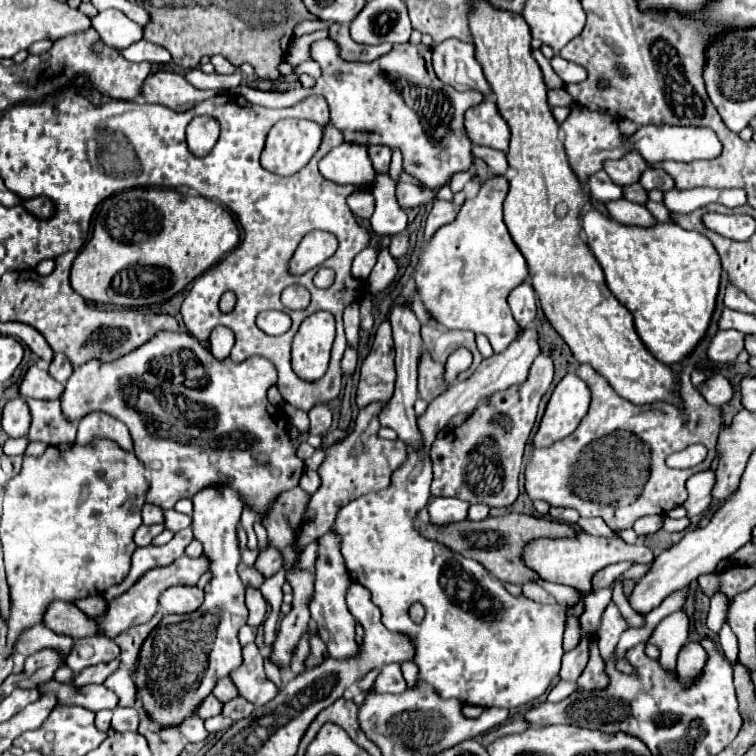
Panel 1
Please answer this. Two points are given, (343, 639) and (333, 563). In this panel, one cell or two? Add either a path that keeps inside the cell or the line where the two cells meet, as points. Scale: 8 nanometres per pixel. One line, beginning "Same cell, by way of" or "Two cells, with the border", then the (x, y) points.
Same cell, by way of (335, 601)

